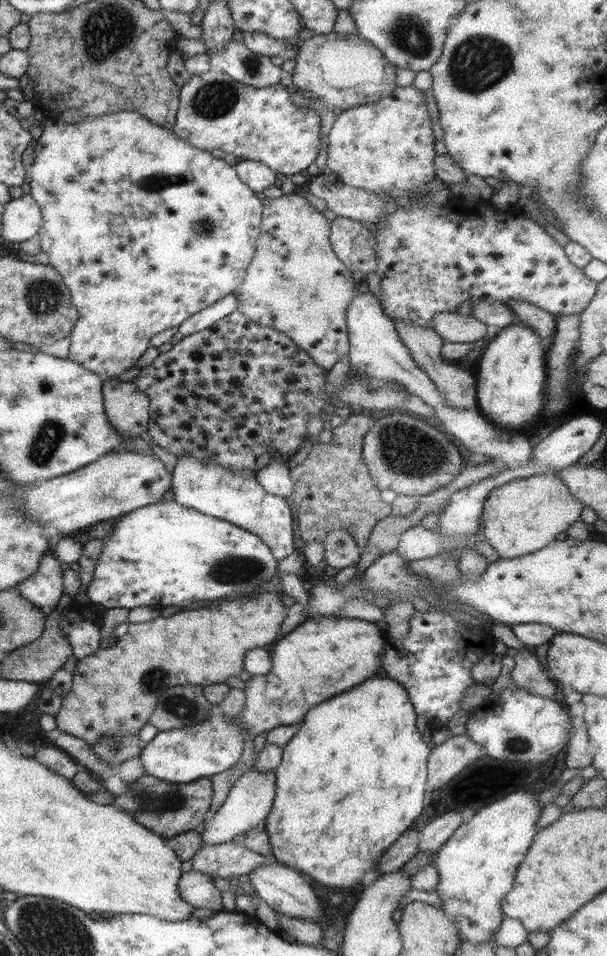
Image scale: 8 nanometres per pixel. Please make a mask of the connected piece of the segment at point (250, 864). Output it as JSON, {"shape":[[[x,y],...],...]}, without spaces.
{"shape":[[[233,841],[201,846],[189,863],[196,872],[221,879],[248,875],[263,864],[279,865],[273,857],[261,856]]]}

